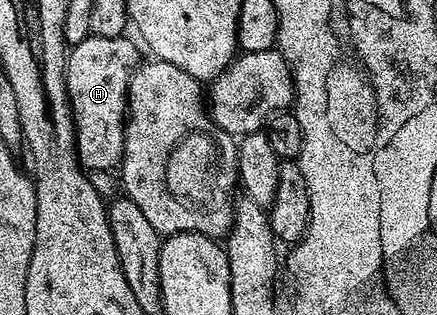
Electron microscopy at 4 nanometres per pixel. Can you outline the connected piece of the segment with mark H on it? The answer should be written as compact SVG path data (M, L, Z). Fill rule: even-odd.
M88 36L72 46L65 58L65 90L73 109L77 132L77 157L86 170L116 170L125 154L125 119L129 107L129 84L142 60L132 36Z

